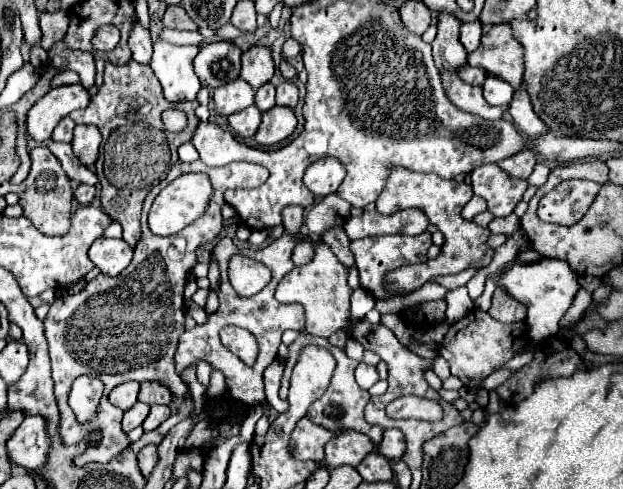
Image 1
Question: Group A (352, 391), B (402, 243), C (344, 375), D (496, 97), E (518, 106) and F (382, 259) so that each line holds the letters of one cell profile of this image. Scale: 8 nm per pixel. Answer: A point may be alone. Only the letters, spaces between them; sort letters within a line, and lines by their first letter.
A C
B F
D
E

